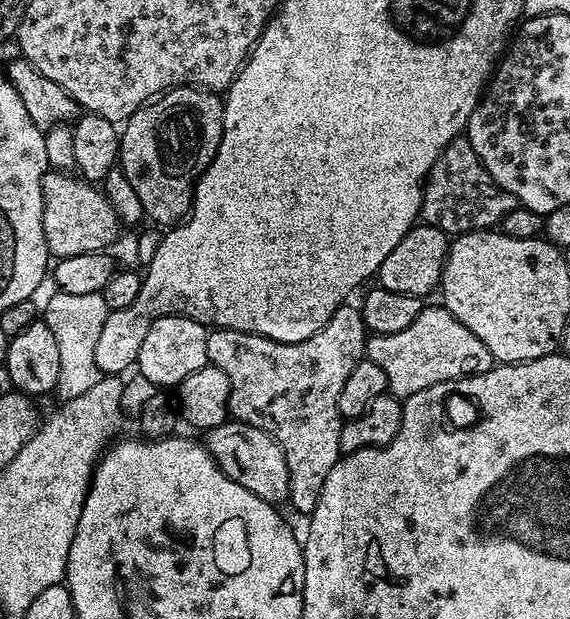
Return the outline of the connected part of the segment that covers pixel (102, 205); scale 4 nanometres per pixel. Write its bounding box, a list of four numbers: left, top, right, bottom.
[42,170,122,257]

